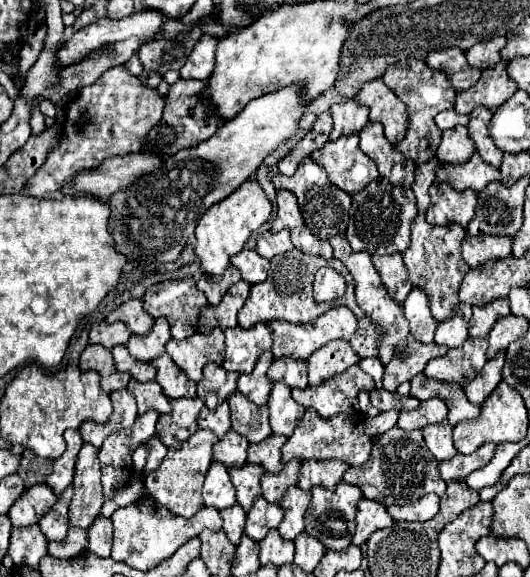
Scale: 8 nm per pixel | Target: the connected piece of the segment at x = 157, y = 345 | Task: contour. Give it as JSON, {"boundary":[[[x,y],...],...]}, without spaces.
{"boundary":[[[164,317],[154,321],[154,327],[150,329],[150,333],[146,335],[130,335],[126,349],[130,351],[132,357],[140,359],[140,361],[152,361],[154,357],[164,353],[164,345],[170,339],[170,327],[168,321],[164,321]]]}

